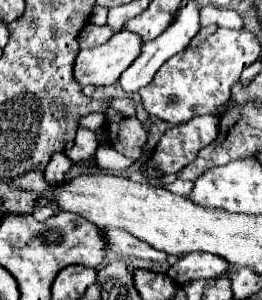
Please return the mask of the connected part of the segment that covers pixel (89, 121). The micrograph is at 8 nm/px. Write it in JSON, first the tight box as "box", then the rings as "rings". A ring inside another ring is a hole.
{"box":[78,112,106,131],"rings":[[[101,112],[92,113],[80,118],[78,127],[85,127],[92,131],[102,127],[105,123],[106,116]]]}

